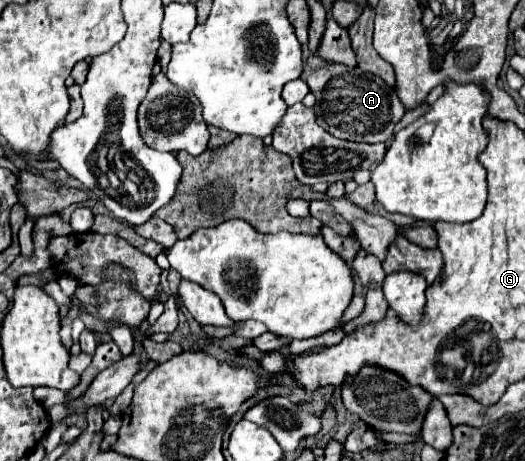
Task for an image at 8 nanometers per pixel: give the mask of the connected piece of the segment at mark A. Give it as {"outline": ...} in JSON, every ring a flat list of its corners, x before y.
{"outline":[[311,55,305,63,301,79,317,97,317,103,313,107,317,123,331,135,345,141,383,143,393,135,395,125,407,111,393,87,389,87,381,77,365,73,359,67,327,63,321,57]]}

